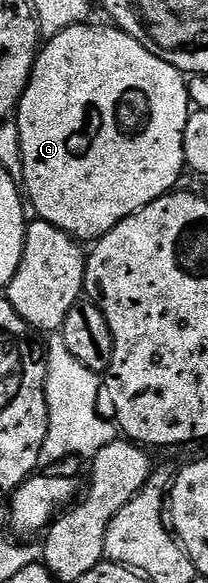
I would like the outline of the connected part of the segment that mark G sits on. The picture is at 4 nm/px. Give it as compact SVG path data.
M89 22L76 27L64 29L64 33L49 36L44 46L39 50L38 58L34 60L34 68L30 70L30 80L24 89L21 101L18 102L16 122L20 129L20 149L22 150L22 177L24 195L37 218L56 225L64 233L79 241L97 241L103 239L108 231L120 221L132 217L140 209L144 209L152 201L159 199L179 186L178 178L186 167L184 157L184 129L192 114L190 88L188 79L183 72L178 71L168 61L156 57L140 41L136 41L128 33L118 30L113 25L107 27L90 27Z

